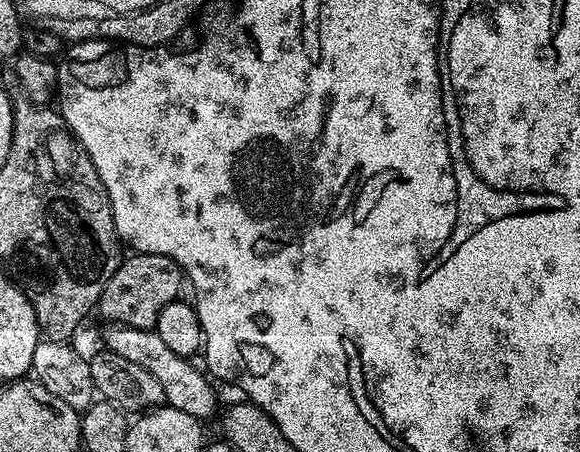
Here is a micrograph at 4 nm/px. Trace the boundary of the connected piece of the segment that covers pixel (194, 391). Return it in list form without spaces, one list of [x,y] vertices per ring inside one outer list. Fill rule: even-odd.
[[[113,323],[107,324],[105,328],[102,341],[106,345],[103,346],[109,352],[120,355],[120,359],[129,359],[131,363],[139,365],[143,373],[149,373],[167,406],[184,411],[201,423],[208,422],[214,412],[215,414],[219,412],[218,397],[214,394],[213,387],[202,378],[203,370],[201,368],[198,370],[191,358],[181,357],[174,351],[168,351],[168,346],[160,340],[160,335],[153,329],[137,329]]]

